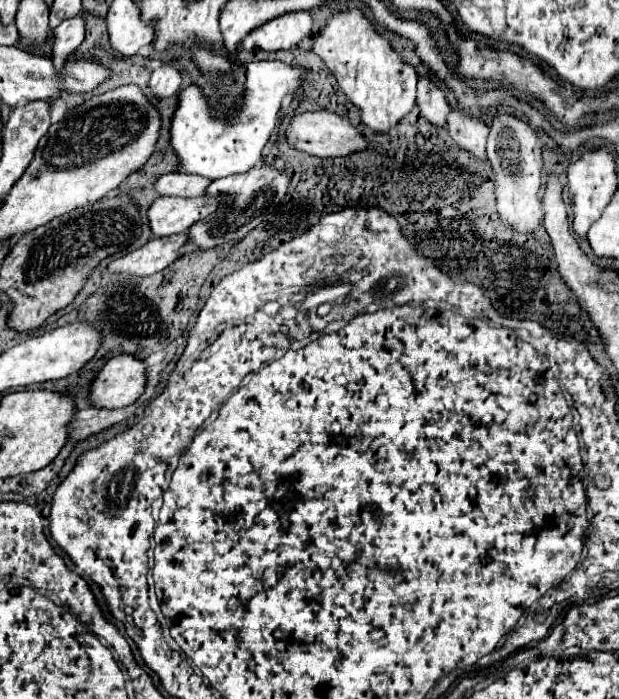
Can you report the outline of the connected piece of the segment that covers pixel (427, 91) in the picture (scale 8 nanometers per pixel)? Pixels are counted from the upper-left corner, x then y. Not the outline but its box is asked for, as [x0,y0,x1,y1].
[417,75,451,127]

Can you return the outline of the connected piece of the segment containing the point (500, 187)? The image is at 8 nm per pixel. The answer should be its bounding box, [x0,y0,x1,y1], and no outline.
[487,113,543,233]

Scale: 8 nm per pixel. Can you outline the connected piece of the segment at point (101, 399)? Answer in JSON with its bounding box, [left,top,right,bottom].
[91,353,147,409]

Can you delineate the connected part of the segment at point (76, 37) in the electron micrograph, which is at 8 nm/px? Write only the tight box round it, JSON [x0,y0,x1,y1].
[53,15,85,69]

